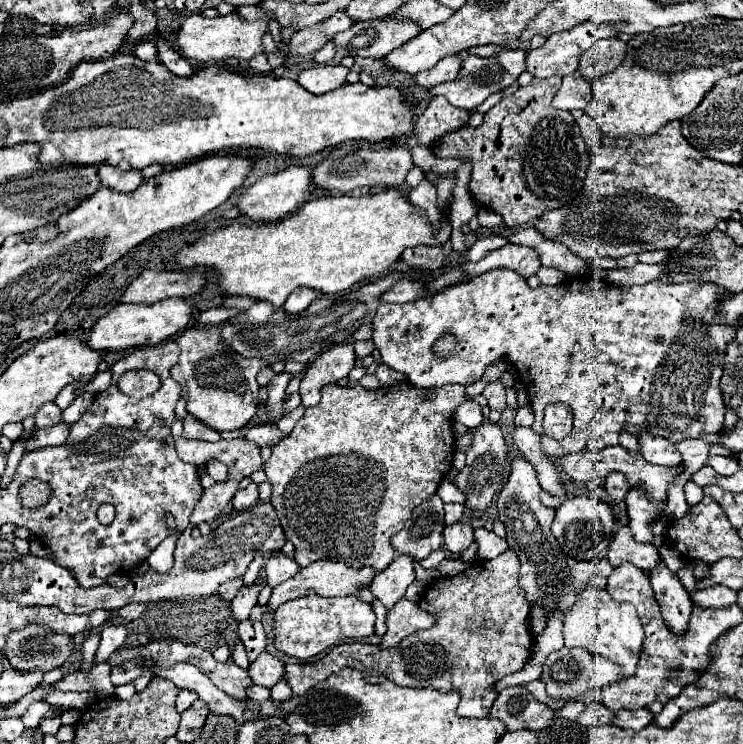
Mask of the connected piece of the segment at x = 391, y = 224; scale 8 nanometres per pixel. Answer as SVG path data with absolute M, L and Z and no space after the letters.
M383 190L379 194L371 194L371 196L347 196L347 194L341 194L341 196L323 196L323 198L313 198L313 200L307 200L295 214L287 216L287 218L281 218L277 222L267 222L267 224L231 224L231 226L223 226L219 230L215 230L213 234L205 234L203 238L199 238L197 242L181 248L177 254L175 254L175 262L183 268L197 268L197 266L203 266L207 270L215 270L217 274L217 290L223 294L223 296L249 296L249 298L257 298L257 300L267 300L271 302L275 308L281 308L283 302L287 300L287 296L297 290L297 288L313 288L315 292L321 292L321 294L337 294L337 292L343 292L343 290L349 290L351 286L363 282L365 278L367 280L373 280L373 278L381 278L389 266L401 256L401 252L409 246L419 246L419 244L445 244L451 236L451 226L441 222L441 232L437 238L433 238L431 234L431 224L425 216L425 212L413 204L409 204L409 200L399 192L399 190Z

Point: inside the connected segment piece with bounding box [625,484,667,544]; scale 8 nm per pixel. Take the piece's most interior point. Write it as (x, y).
(643, 511)

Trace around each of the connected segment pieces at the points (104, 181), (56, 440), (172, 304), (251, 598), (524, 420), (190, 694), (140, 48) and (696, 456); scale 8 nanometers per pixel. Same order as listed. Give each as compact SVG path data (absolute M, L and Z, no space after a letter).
M99 166L99 182L101 186L107 186L115 192L133 192L143 182L143 178L139 170L123 172L117 166Z
M65 422L51 426L51 428L39 428L29 438L27 452L43 448L43 446L61 446L67 440L67 434L69 434L69 424L65 424Z
M183 298L159 300L155 304L117 304L101 316L89 330L87 346L93 350L127 350L137 346L157 346L179 334L191 318L191 306Z
M243 586L239 590L239 594L233 598L231 612L233 612L233 616L235 616L237 622L243 622L243 620L249 618L251 608L257 604L257 594L259 594L259 586L251 586L251 588Z
M523 406L515 414L515 426L531 426L533 424L533 410L531 406Z
M181 690L177 696L177 712L187 710L195 700L197 700L197 694L193 690Z
M141 42L141 44L137 44L137 48L135 48L135 56L137 56L139 60L145 60L145 62L157 60L157 48L155 48L153 42Z
M697 438L697 440L683 440L675 444L675 448L683 454L683 464L693 472L693 470L699 470L707 462L711 444L703 438Z

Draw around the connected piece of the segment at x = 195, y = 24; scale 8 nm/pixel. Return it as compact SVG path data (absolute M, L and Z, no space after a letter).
M201 14L189 16L183 26L173 34L173 42L179 48L179 54L187 60L195 60L201 64L211 64L211 62L223 62L227 58L237 58L237 60L251 60L255 54L263 50L261 36L267 32L267 22L251 22L247 24L235 14L227 16L217 16L217 18L205 18Z

